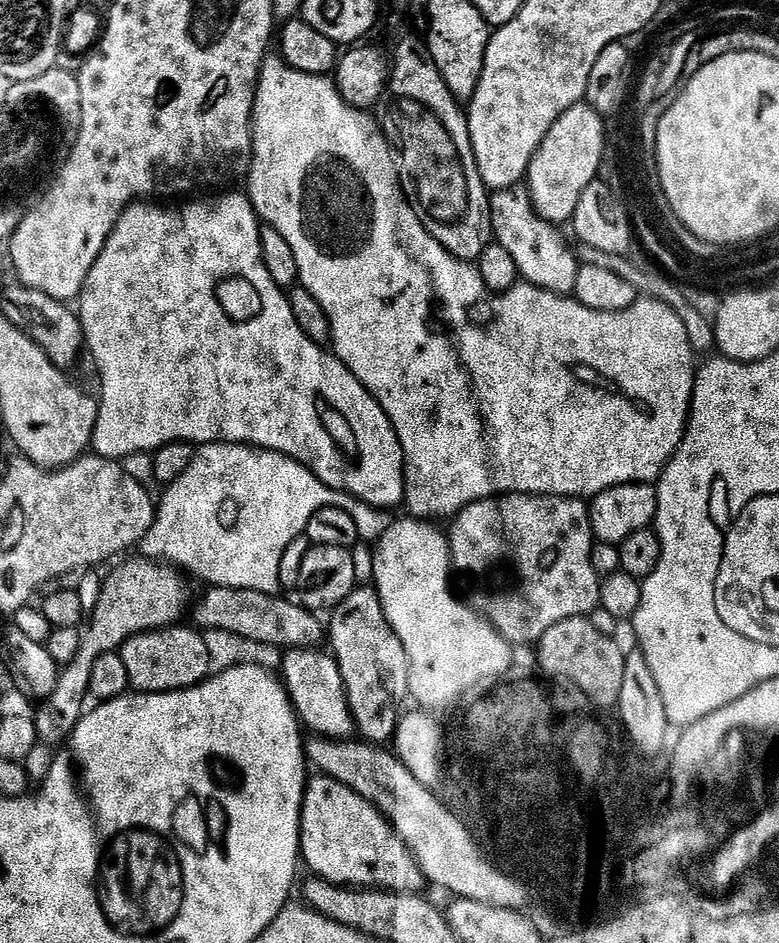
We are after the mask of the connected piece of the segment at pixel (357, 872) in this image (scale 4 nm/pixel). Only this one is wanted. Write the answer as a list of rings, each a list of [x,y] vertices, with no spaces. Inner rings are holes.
[[[328,778],[323,781],[325,784],[315,784],[315,782],[307,785],[304,793],[304,810],[300,818],[300,855],[303,863],[308,863],[308,868],[312,871],[313,877],[321,880],[328,880],[331,884],[337,886],[347,886],[350,888],[359,888],[361,890],[383,890],[386,892],[399,892],[401,894],[416,894],[421,891],[420,887],[425,887],[424,872],[412,857],[412,852],[406,846],[406,842],[401,836],[393,830],[388,819],[376,810],[376,807],[366,798],[362,798],[354,790],[350,790],[345,784],[340,784],[337,780]]]

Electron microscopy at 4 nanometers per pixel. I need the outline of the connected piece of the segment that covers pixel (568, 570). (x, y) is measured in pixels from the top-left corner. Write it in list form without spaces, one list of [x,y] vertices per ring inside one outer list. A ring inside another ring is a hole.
[[[519,494],[494,496],[490,500],[479,500],[466,506],[454,517],[451,524],[452,532],[447,533],[448,549],[452,552],[452,567],[457,573],[464,568],[474,568],[480,572],[510,552],[514,552],[518,560],[520,574],[522,574],[518,590],[504,596],[496,596],[496,598],[476,596],[474,600],[476,611],[493,628],[502,628],[500,636],[509,644],[535,645],[552,626],[552,622],[566,622],[567,619],[575,616],[587,617],[598,607],[602,578],[592,565],[594,543],[592,514],[589,505],[583,499],[574,496],[522,496]],[[548,558],[550,560],[556,558],[552,566],[548,566]]]

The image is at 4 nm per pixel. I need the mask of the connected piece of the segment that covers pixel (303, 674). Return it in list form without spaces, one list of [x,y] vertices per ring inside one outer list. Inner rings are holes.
[[[314,648],[285,651],[282,679],[305,729],[313,728],[313,733],[325,740],[351,740],[357,727],[348,705],[348,686],[339,672],[339,664],[325,652]]]

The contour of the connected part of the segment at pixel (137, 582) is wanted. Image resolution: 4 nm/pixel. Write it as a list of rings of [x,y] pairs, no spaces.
[[[147,558],[139,559],[126,561],[105,582],[104,593],[96,600],[96,609],[93,612],[91,609],[88,632],[86,628],[74,662],[63,665],[54,694],[41,703],[44,705],[41,706],[40,713],[35,713],[34,719],[41,744],[60,746],[72,739],[72,731],[76,729],[86,711],[84,699],[89,699],[90,696],[88,687],[96,660],[119,653],[132,636],[179,625],[183,621],[180,619],[187,612],[189,615],[190,605],[193,603],[192,588],[188,585],[189,577],[173,565]]]

